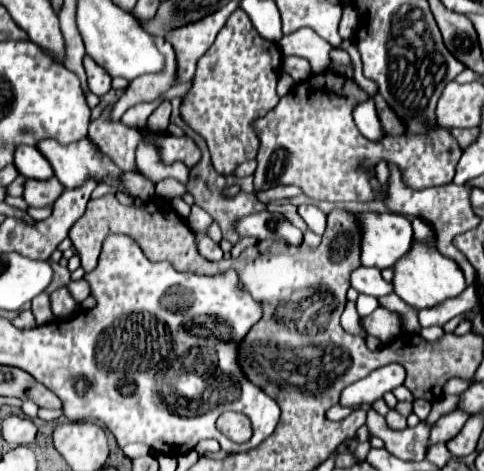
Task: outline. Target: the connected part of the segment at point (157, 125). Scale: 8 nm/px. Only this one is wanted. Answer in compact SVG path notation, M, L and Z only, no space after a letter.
M162 102L148 118L148 128L154 132L166 132L170 118L170 102Z

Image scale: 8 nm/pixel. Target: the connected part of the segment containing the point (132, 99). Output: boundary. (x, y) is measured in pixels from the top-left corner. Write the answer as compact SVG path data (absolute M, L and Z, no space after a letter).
M154 36L154 42L160 50L160 54L164 56L164 68L160 72L154 72L154 74L142 74L140 78L134 78L130 82L130 86L126 88L124 96L112 106L112 114L108 116L110 122L116 122L120 120L120 116L134 104L140 104L140 102L152 102L154 98L158 98L162 92L166 92L174 78L176 78L176 56L174 56L174 50L172 46L162 38L162 36Z

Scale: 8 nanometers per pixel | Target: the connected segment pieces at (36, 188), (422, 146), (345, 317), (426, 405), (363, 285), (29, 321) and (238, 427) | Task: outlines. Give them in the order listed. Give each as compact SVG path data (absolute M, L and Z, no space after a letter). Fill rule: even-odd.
M58 178L28 180L24 188L24 198L30 206L44 208L44 206L52 206L62 192L64 192L64 186L58 182Z
M332 68L316 72L306 82L296 84L286 96L280 98L274 110L252 124L256 136L260 138L254 192L258 194L278 184L292 184L312 200L370 202L376 198L376 194L370 186L368 166L376 168L380 160L394 164L402 174L402 182L414 190L450 184L462 154L462 148L450 130L436 126L424 134L400 136L384 132L378 142L368 140L358 132L352 118L354 108L368 98L370 96L352 78L346 78Z
M348 302L346 304L346 310L344 310L344 314L340 317L340 323L350 334L364 336L364 332L360 330L360 316L356 312L356 304L354 302Z
M417 399L413 401L413 412L424 421L430 414L432 404L428 401Z
M358 266L356 270L352 270L350 274L350 282L352 282L352 288L356 288L358 292L362 294L370 294L370 296L386 296L392 292L392 284L388 284L382 276L380 276L380 270L376 268L364 268L364 266Z
M22 310L22 312L12 320L12 324L14 324L16 328L30 329L36 327L36 320L30 310Z
M222 414L222 418L218 420L218 430L234 442L246 442L250 438L248 420L240 414ZM242 420L244 420L244 426L242 426Z

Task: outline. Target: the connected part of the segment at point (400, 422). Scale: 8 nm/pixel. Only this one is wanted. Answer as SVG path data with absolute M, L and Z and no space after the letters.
M390 410L384 418L386 418L388 428L392 428L392 430L404 430L406 428L406 418L400 416L396 410Z

